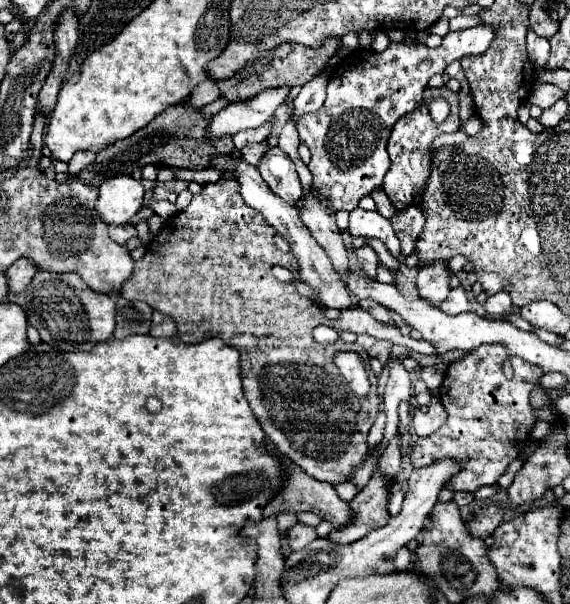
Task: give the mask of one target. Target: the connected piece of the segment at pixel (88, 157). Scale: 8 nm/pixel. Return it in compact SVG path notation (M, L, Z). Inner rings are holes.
M78 151L78 153L72 157L72 161L68 163L68 165L70 165L68 173L70 173L70 175L80 173L80 171L86 169L94 159L96 159L96 153L90 153L90 151Z

